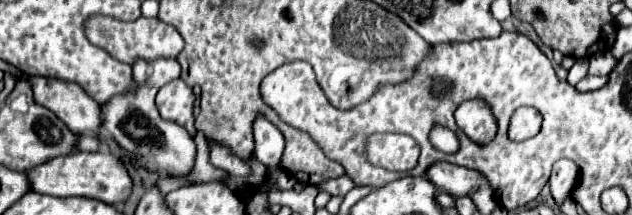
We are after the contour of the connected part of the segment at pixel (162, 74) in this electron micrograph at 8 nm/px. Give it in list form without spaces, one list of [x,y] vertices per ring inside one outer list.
[[[159,58],[153,62],[137,60],[133,66],[135,90],[129,94],[117,94],[111,102],[101,106],[101,126],[119,142],[119,146],[135,154],[145,168],[165,176],[183,176],[195,162],[195,142],[189,132],[175,122],[163,120],[155,108],[155,92],[163,84],[179,78],[179,72],[181,66],[173,58]]]

